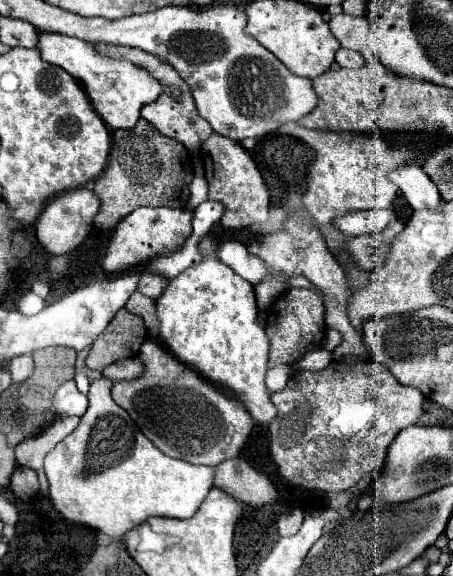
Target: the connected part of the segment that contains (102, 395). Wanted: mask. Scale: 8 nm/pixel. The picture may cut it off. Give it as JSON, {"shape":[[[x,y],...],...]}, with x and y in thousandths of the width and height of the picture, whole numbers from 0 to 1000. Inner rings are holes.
{"shape":[[[232,655],[201,665],[196,707],[174,741],[99,793],[95,814],[108,832],[117,880],[148,905],[205,915],[258,936],[329,898],[426,898],[470,845],[475,814],[360,790],[245,693],[245,668],[249,661]]]}

